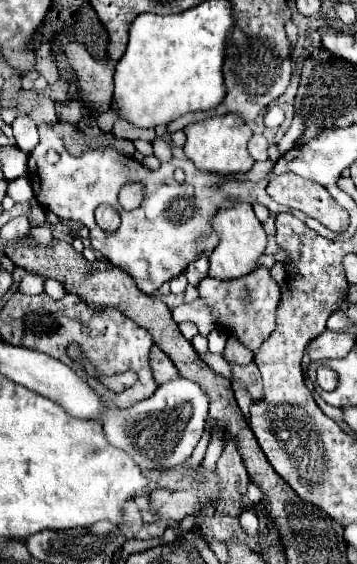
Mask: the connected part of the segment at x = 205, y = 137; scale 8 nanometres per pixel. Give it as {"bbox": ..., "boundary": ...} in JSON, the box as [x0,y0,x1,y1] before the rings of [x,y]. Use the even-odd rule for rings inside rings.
{"bbox":[185,115,253,175],"boundary":[[[217,115],[203,119],[199,123],[191,123],[185,129],[185,155],[195,163],[197,169],[209,171],[209,173],[221,173],[221,175],[235,175],[245,173],[253,167],[253,159],[247,151],[247,141],[253,135],[251,129],[239,119],[239,115]]]}

